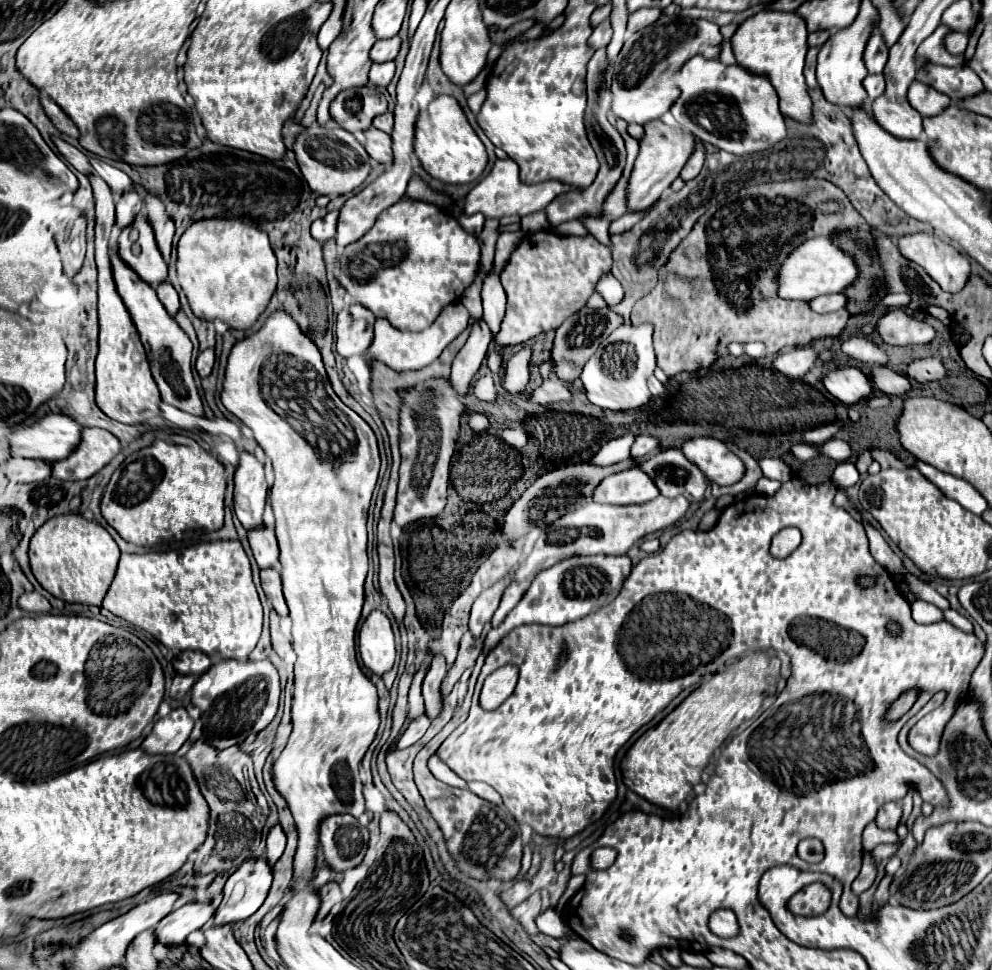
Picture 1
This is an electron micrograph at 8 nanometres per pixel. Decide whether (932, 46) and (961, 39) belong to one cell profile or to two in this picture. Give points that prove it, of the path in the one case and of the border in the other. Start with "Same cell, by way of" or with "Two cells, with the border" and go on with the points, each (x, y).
Two cells, with the border (951, 30), (944, 37), (945, 47), (947, 48), (947, 51), (949, 53), (952, 53), (953, 55), (964, 54)

